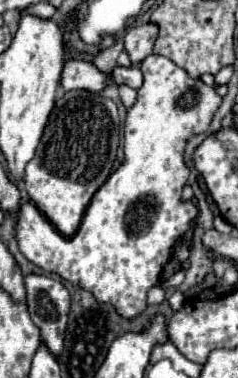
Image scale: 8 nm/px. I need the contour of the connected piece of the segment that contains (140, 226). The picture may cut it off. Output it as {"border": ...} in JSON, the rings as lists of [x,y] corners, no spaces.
{"border":[[[149,55],[141,63],[141,73],[143,85],[125,119],[125,161],[93,195],[79,231],[71,237],[61,235],[33,203],[23,203],[17,219],[17,243],[31,263],[91,291],[99,301],[113,303],[123,317],[135,317],[147,307],[147,291],[159,283],[161,269],[171,257],[173,243],[181,239],[197,215],[197,207],[191,201],[181,201],[181,189],[189,177],[189,169],[183,161],[185,143],[191,135],[207,131],[221,105],[221,97],[213,87],[205,85],[201,79],[191,79],[163,55]]]}

